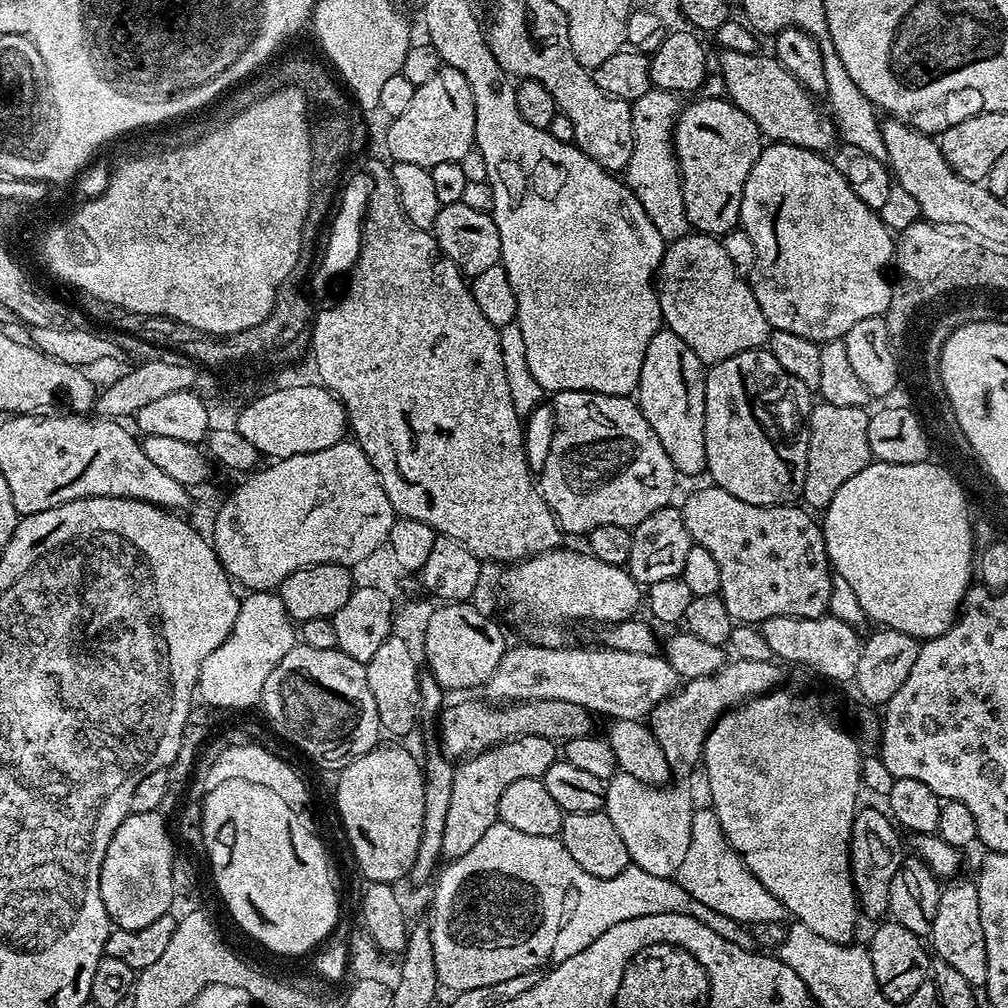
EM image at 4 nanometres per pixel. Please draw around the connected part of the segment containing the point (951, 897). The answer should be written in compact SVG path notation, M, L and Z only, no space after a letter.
M956 878L943 885L938 898L938 914L934 917L930 948L942 962L950 962L950 966L954 966L954 970L958 970L966 982L983 986L986 982L986 938L982 934L982 910L978 910L976 880L964 879Z

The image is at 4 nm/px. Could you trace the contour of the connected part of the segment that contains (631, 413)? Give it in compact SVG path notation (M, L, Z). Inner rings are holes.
M557 392L551 397L550 405L555 412L555 428L545 465L538 471L538 487L542 498L550 506L550 510L556 516L556 521L560 523L561 529L565 533L587 534L590 530L594 530L594 526L622 526L633 529L646 518L650 518L650 514L654 514L654 510L669 507L673 503L672 491L676 488L678 473L670 462L670 454L666 454L666 450L662 450L662 442L658 442L658 434L654 434L650 422L646 422L639 403L635 399L594 392Z

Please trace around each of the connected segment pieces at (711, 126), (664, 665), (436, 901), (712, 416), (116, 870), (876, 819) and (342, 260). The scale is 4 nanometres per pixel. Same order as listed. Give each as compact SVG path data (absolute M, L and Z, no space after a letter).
M703 98L685 107L676 118L676 131L672 134L672 144L676 148L676 161L682 178L682 198L686 202L686 218L697 233L723 238L740 222L742 210L742 190L750 170L760 157L762 137L758 126L738 106L727 98Z
M527 642L505 647L502 662L498 662L498 670L490 677L486 685L487 699L492 702L519 702L522 700L557 700L558 702L574 702L588 709L593 714L608 716L612 720L643 721L661 702L676 691L682 677L670 666L663 655L630 654L630 650L614 650L613 648L548 648L544 644Z
M499 822L492 824L490 830L482 834L482 839L467 854L462 854L462 858L448 860L439 869L435 884L430 927L436 979L443 987L445 984L452 988L453 993L474 990L477 986L494 986L494 982L506 982L520 974L558 965L566 958L574 958L578 950L586 950L586 946L590 946L594 938L606 934L610 926L650 914L686 914L702 922L702 926L710 926L714 934L722 934L726 942L734 942L734 946L741 950L755 952L758 948L755 938L743 923L691 897L675 878L658 878L658 874L646 874L646 870L635 866L622 870L622 874L614 878L594 878L594 874L586 874L586 870L570 858L570 850L566 850L559 838L522 834L522 830L514 830L514 826Z
M759 351L743 352L734 358L711 365L704 377L706 390L706 469L717 488L742 498L754 506L792 504L804 494L806 458L804 444L784 448L780 440L772 441L767 424L772 417L767 407L749 406L742 387L742 370L761 363Z
M159 811L132 812L114 830L110 846L106 846L106 858L102 858L100 867L100 889L106 914L115 927L142 930L142 926L169 915L168 907L174 901L170 878L174 849L160 815Z
M861 807L852 827L852 881L856 887L856 899L863 911L872 916L884 916L888 911L890 878L898 870L906 855L906 844L900 841L901 833L887 811Z
M358 172L348 180L345 179L341 187L335 208L331 213L328 227L328 236L322 252L322 260L317 266L312 278L313 301L321 307L329 307L334 300L332 296L332 282L347 275L356 264L358 254L361 252L361 234L364 229L364 214L368 209L369 196L374 190L371 173Z

